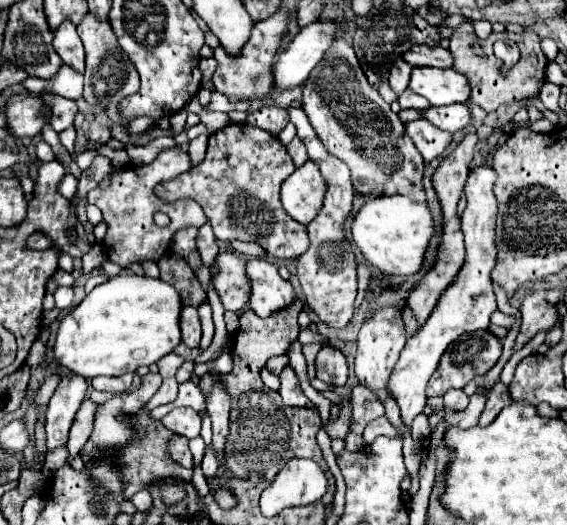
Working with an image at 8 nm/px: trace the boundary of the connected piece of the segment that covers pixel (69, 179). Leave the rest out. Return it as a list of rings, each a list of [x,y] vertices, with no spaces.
[[[64,174],[64,178],[60,180],[58,184],[58,192],[64,196],[64,198],[70,200],[76,192],[76,178],[72,174]]]

